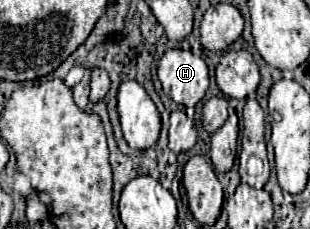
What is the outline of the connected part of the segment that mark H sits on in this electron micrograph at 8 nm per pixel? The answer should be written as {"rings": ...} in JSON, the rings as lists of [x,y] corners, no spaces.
{"rings":[[[191,34],[182,41],[179,48],[166,50],[158,64],[158,78],[162,82],[162,92],[170,96],[176,104],[186,106],[188,110],[192,110],[204,98],[210,84],[210,74],[202,57],[203,48],[199,37],[200,34]]]}

